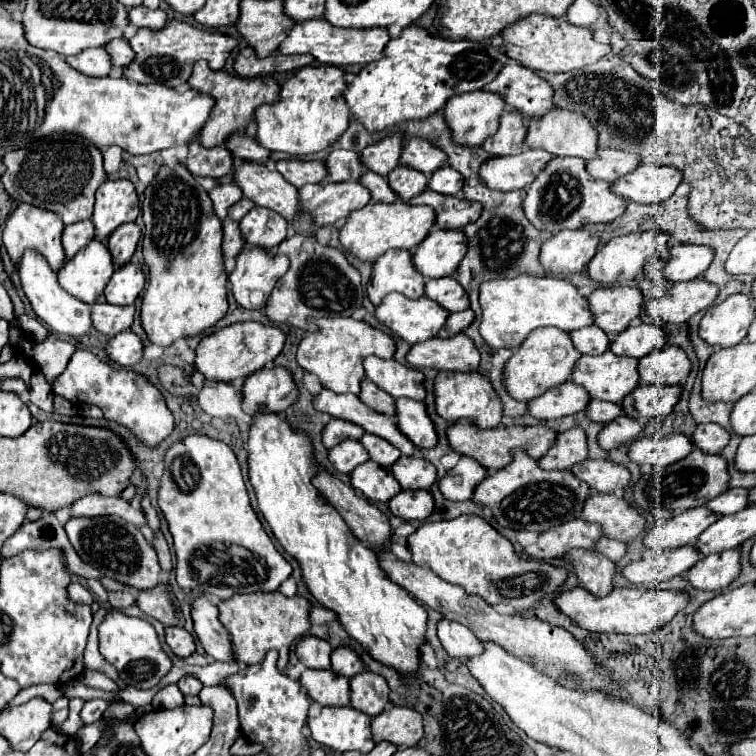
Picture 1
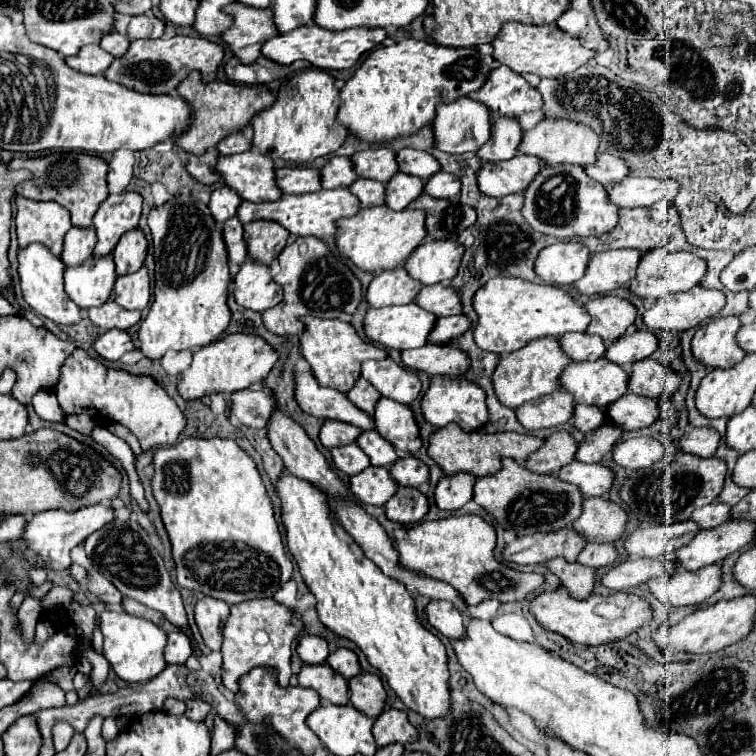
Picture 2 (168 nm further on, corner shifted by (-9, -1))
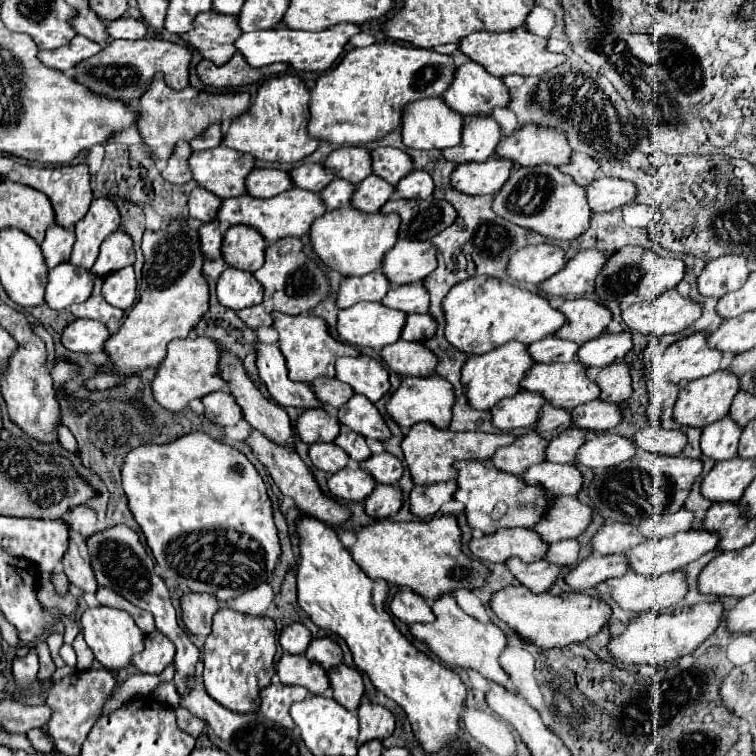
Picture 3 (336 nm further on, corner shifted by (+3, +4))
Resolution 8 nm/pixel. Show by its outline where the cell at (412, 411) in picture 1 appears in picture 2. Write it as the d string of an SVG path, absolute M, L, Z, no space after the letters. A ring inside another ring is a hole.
M380 398L376 402L372 420L374 420L374 430L394 448L404 452L416 452L422 446L412 410L406 404Z

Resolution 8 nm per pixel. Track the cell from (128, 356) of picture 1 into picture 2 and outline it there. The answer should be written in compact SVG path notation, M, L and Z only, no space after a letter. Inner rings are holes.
M106 330L92 342L92 348L104 360L120 360L122 354L134 350L134 344L124 330Z

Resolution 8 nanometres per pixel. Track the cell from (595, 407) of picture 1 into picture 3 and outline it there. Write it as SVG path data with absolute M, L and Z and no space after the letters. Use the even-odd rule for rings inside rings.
M544 405L542 415L536 423L536 431L544 437L544 439L552 439L556 435L560 435L564 429L572 427L572 415L566 409L554 409L554 405Z

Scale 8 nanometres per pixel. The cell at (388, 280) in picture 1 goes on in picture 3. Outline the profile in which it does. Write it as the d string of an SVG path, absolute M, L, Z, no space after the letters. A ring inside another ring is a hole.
M382 269L360 277L346 277L338 291L338 307L346 309L360 301L382 301L388 289L390 281L384 277Z

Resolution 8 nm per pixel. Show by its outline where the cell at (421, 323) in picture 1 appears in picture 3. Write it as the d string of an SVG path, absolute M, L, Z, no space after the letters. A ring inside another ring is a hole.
M356 303L348 309L342 309L338 313L338 337L344 343L356 345L356 347L372 347L372 349L382 349L386 345L392 345L394 341L400 339L400 333L404 329L406 313L400 313L396 309L388 309L382 303Z

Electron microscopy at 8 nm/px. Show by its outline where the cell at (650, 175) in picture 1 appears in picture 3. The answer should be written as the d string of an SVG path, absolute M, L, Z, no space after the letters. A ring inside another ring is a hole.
M600 177L590 185L586 185L586 195L590 209L604 213L632 203L636 199L636 185L624 179Z

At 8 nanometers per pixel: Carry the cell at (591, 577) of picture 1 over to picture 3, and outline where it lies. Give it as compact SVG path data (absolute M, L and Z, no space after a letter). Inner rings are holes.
M518 557L508 559L506 565L514 573L514 577L522 585L526 585L528 589L532 589L534 593L548 591L554 585L554 581L560 575L560 571L562 571L562 565L552 565L548 561L536 561L536 563L526 565Z

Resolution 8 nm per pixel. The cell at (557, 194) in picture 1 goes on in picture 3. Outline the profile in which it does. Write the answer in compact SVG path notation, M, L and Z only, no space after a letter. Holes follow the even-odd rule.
M536 165L536 167L518 167L512 171L510 181L494 197L494 209L500 217L532 229L548 239L576 239L590 227L592 209L586 201L584 187L576 185L572 177L556 169L554 165Z

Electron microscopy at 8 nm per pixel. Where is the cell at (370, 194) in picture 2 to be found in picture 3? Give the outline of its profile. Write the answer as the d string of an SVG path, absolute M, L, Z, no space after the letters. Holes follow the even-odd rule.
M336 177L320 195L326 203L326 209L340 209L340 207L350 205L350 199L352 199L354 191L356 191L354 183Z

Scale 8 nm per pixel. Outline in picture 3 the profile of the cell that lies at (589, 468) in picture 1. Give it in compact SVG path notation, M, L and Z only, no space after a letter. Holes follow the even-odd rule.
M540 463L532 465L522 479L530 485L542 485L552 497L578 495L584 485L584 473L572 463Z

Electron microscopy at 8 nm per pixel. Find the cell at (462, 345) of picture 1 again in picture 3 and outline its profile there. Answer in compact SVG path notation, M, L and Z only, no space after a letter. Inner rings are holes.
M396 341L380 351L388 367L404 377L428 377L436 373L438 357L426 345Z

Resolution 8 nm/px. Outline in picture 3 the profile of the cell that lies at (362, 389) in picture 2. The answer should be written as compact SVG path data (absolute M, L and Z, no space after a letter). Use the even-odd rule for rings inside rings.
M318 377L312 381L312 387L314 387L316 397L332 409L340 409L342 405L346 405L352 399L352 387L344 385L342 381L336 381L336 379Z

